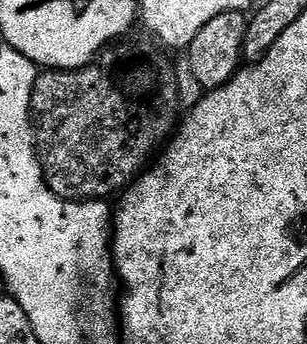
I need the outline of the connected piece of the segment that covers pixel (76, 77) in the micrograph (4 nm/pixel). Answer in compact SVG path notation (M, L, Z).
M131 36L129 39L122 39L117 43L107 45L83 69L52 69L39 72L36 83L32 87L30 119L34 126L34 144L38 146L38 161L42 164L42 174L46 180L46 185L57 197L63 197L66 201L77 201L79 203L84 201L101 201L113 198L113 193L118 195L129 189L138 180L143 170L151 164L155 154L171 140L172 134L179 124L180 106L178 104L178 94L180 92L180 84L178 85L178 77L174 74L173 63L161 53L163 50L153 40L150 40L151 42L141 41L140 38L133 37Z

